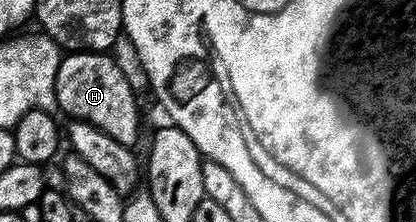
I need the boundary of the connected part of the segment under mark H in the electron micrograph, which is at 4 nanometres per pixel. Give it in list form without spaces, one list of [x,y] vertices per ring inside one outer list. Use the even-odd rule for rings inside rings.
[[[95,50],[65,53],[56,77],[56,105],[69,114],[69,119],[94,124],[94,128],[106,132],[106,136],[114,136],[118,144],[135,147],[140,138],[140,106],[131,80],[112,56]]]

